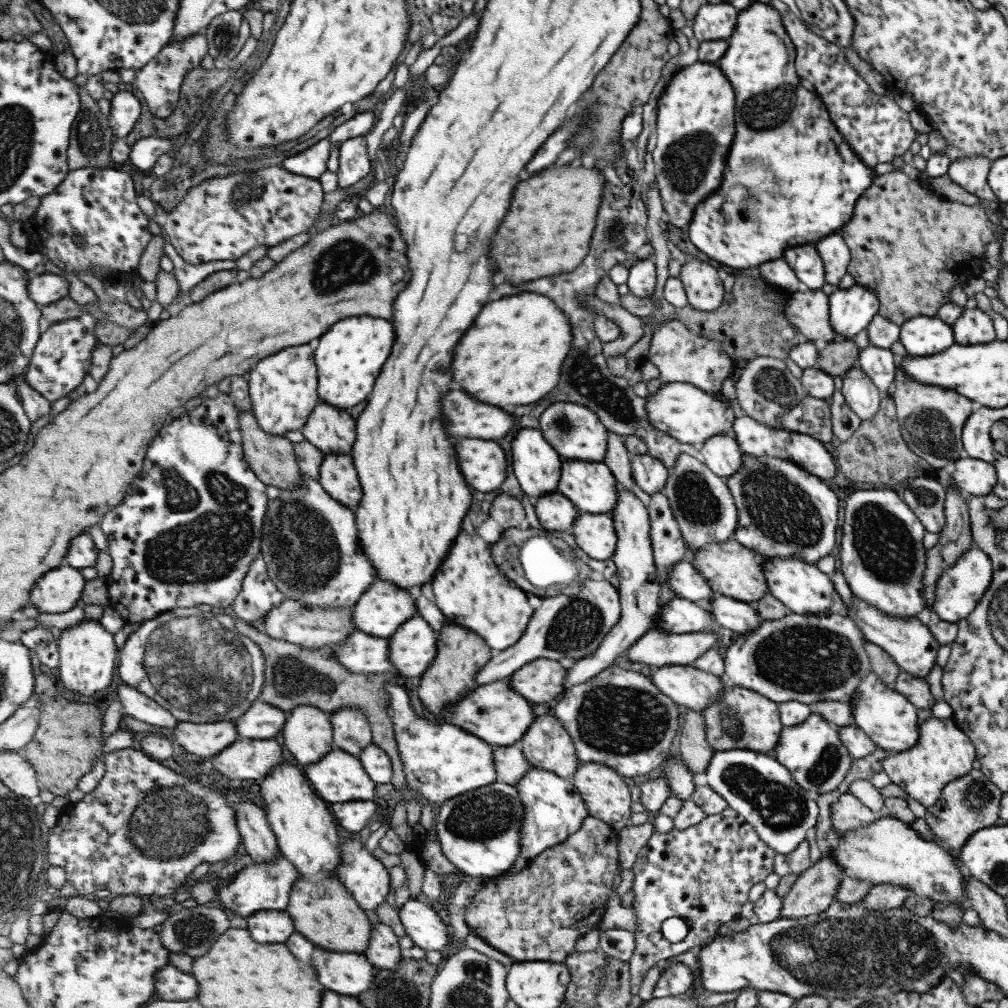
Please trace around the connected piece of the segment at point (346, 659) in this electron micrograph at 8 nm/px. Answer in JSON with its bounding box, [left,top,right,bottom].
[333,628,396,674]

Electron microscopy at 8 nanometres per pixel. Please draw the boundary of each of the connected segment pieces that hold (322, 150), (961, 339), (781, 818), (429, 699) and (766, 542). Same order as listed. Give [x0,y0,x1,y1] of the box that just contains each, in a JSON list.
[[283,138,331,178],[950,307,995,346],[704,749,817,854],[416,621,493,717],[724,452,839,564]]

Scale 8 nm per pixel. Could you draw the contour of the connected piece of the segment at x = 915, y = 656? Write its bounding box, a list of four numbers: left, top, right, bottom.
[843,595,939,678]

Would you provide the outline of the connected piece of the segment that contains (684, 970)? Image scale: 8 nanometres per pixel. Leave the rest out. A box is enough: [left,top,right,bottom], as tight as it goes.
[652,962,692,998]

